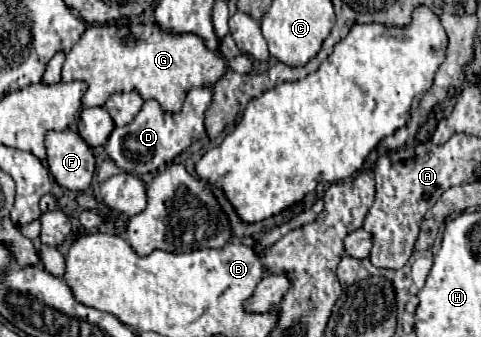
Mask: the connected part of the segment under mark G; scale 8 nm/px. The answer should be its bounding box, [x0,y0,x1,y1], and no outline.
[62,23,226,111]

